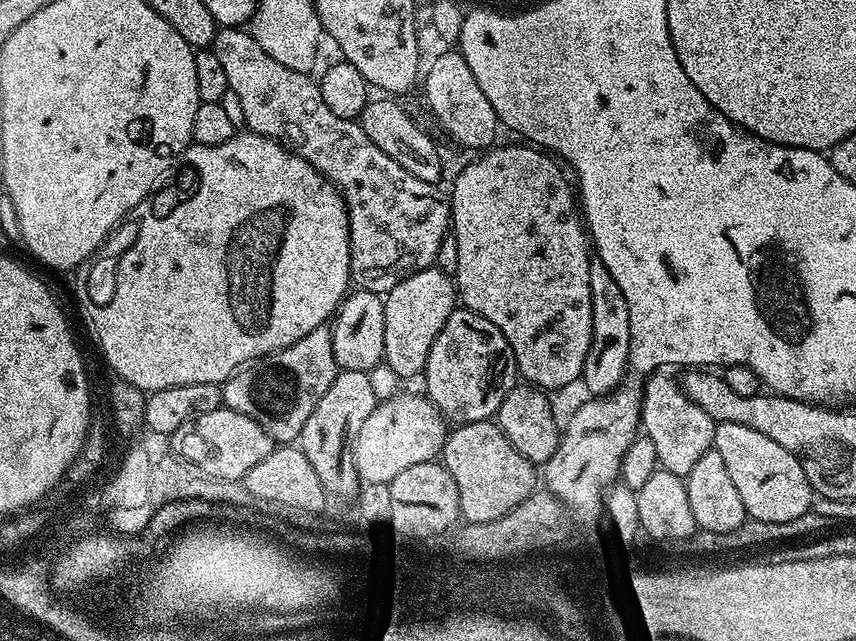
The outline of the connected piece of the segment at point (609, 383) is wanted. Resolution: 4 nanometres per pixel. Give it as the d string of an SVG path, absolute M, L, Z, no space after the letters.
M589 259L590 266L590 318L592 333L590 348L586 354L582 384L589 388L593 397L606 396L620 387L625 379L624 372L629 371L630 354L630 310L626 310L626 298L610 270L601 260Z

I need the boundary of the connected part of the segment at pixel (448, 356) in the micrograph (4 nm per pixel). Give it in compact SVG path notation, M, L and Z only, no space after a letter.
M457 306L446 318L446 326L430 346L430 358L422 373L423 391L445 421L453 425L492 420L502 406L502 398L518 383L516 359L510 342L482 314Z

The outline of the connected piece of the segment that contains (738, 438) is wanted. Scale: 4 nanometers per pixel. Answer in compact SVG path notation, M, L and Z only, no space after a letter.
M729 420L716 425L714 451L722 454L722 462L726 462L726 470L730 470L730 482L734 482L738 498L742 498L744 511L753 521L786 523L799 521L800 516L807 514L814 499L814 491L797 453L750 426Z

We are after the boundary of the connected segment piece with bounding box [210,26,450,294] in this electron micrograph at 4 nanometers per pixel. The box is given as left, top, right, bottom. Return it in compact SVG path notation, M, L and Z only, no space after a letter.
M240 26L221 27L212 39L210 50L218 54L218 62L224 67L228 91L233 92L241 103L247 131L279 140L339 188L348 211L350 280L357 289L386 294L398 286L402 278L410 278L410 274L435 265L438 246L442 246L442 238L450 232L450 204L445 197L444 200L440 197L441 189L437 185L414 178L414 174L402 170L394 158L382 154L382 150L366 138L366 130L362 130L359 122L338 118L338 114L322 102L319 83L309 73L290 70L282 66L282 62L274 62L274 58L258 46L251 31Z

